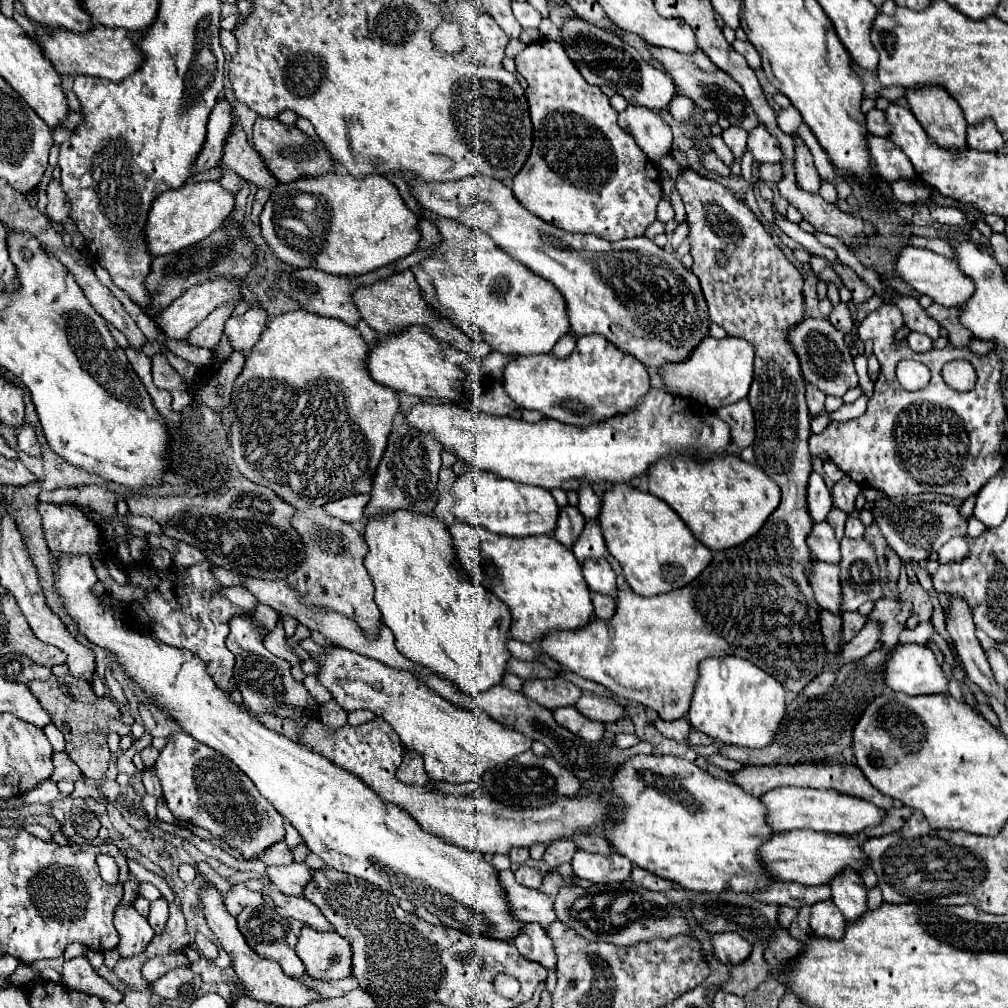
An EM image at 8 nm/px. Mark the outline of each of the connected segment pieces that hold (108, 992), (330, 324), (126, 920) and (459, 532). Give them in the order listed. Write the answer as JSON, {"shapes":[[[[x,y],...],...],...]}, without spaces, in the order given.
{"shapes":[[[[78,956],[72,960],[64,962],[64,984],[70,990],[80,990],[86,994],[94,994],[102,1000],[114,1000],[114,1002],[122,1002],[122,994],[118,990],[114,990],[106,980],[102,980],[94,968],[90,966],[86,956]]],[[[294,310],[294,312],[286,312],[282,316],[276,316],[274,320],[268,322],[266,330],[262,332],[260,340],[256,342],[256,346],[250,350],[250,354],[246,356],[246,364],[244,370],[240,372],[240,376],[234,382],[232,394],[230,394],[230,404],[226,408],[226,416],[230,420],[230,444],[232,444],[232,460],[236,464],[236,468],[242,472],[244,478],[248,478],[254,484],[266,486],[270,488],[278,498],[282,498],[284,502],[292,504],[298,510],[308,510],[308,508],[322,508],[324,504],[344,498],[344,496],[356,496],[356,494],[370,494],[372,488],[372,480],[376,476],[376,468],[378,468],[378,456],[382,456],[384,448],[386,448],[386,440],[388,440],[388,432],[392,428],[392,418],[398,412],[398,392],[376,384],[368,372],[364,370],[364,358],[366,358],[368,346],[362,340],[360,332],[354,326],[348,326],[340,320],[332,320],[332,318],[322,318],[304,310]]],[[[134,904],[118,906],[114,912],[114,926],[120,934],[118,952],[122,958],[138,956],[148,942],[154,938],[154,930],[148,924],[148,918],[140,916],[134,908]]],[[[456,522],[450,526],[458,560],[468,576],[494,592],[512,612],[510,634],[520,642],[536,642],[550,630],[574,630],[584,626],[592,612],[590,590],[584,584],[582,568],[568,548],[550,534],[504,538],[486,528]]]]}

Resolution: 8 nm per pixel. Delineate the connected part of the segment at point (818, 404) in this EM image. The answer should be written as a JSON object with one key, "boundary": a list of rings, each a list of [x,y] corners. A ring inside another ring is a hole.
{"boundary":[[[806,382],[806,402],[808,402],[808,410],[812,416],[816,416],[824,410],[824,398],[826,396],[818,388],[814,388],[814,384]]]}

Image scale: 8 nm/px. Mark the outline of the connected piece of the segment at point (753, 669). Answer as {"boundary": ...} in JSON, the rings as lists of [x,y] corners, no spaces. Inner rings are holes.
{"boundary":[[[736,656],[706,658],[700,662],[688,718],[696,730],[724,744],[764,748],[766,744],[770,744],[786,712],[784,700],[786,692],[782,684],[752,662]]]}

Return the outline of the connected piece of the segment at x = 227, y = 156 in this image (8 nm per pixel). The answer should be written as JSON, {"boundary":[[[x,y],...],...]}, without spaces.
{"boundary":[[[240,122],[232,124],[232,130],[224,142],[222,164],[226,168],[238,172],[240,176],[244,176],[244,180],[256,184],[258,188],[272,190],[276,186],[274,176],[270,176],[270,172],[264,168],[264,162],[260,160],[256,150],[252,150],[248,146],[248,140],[246,140],[246,134],[244,134]]]}

